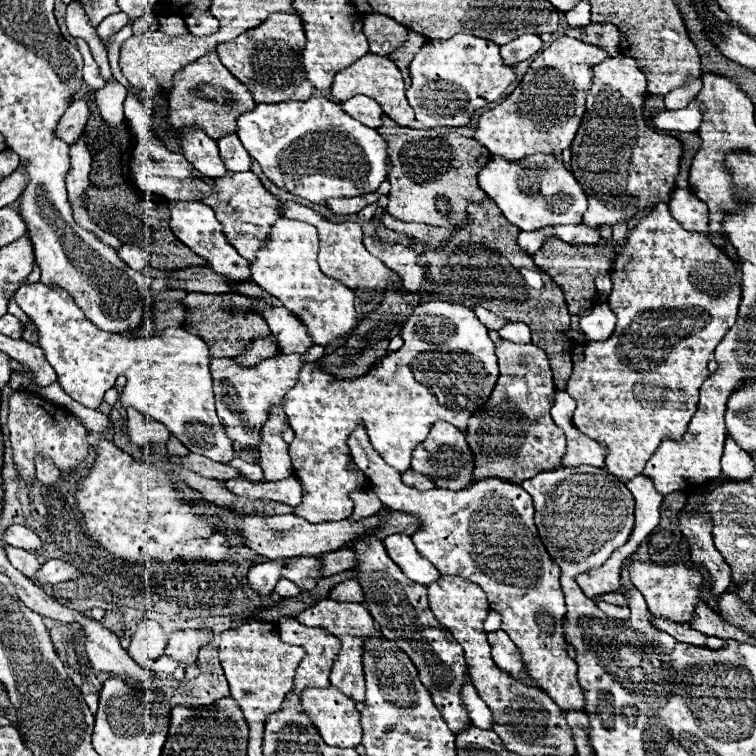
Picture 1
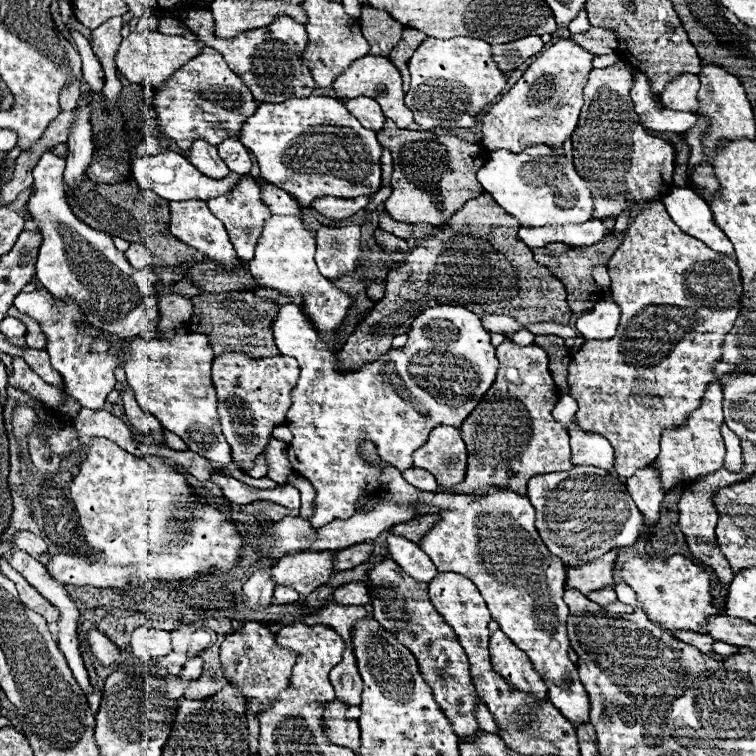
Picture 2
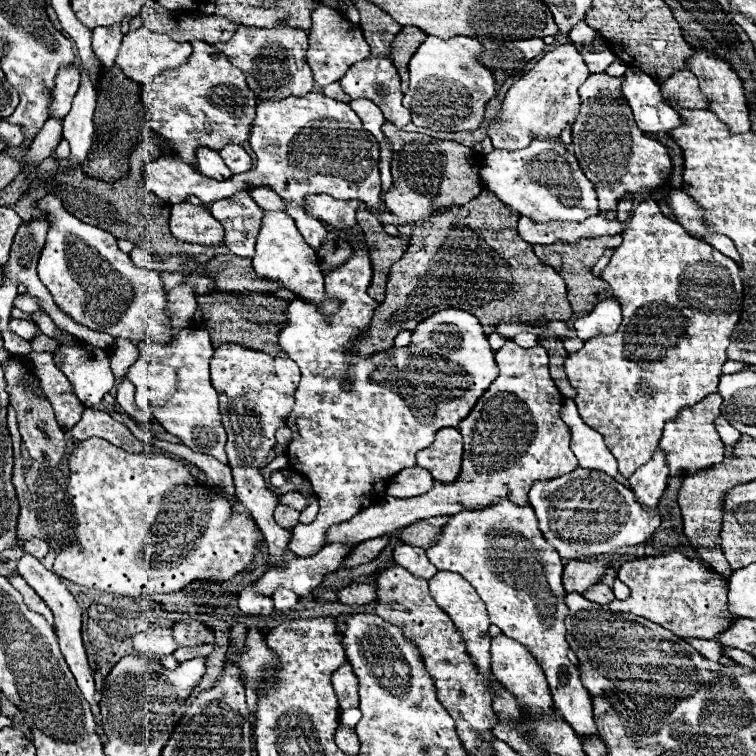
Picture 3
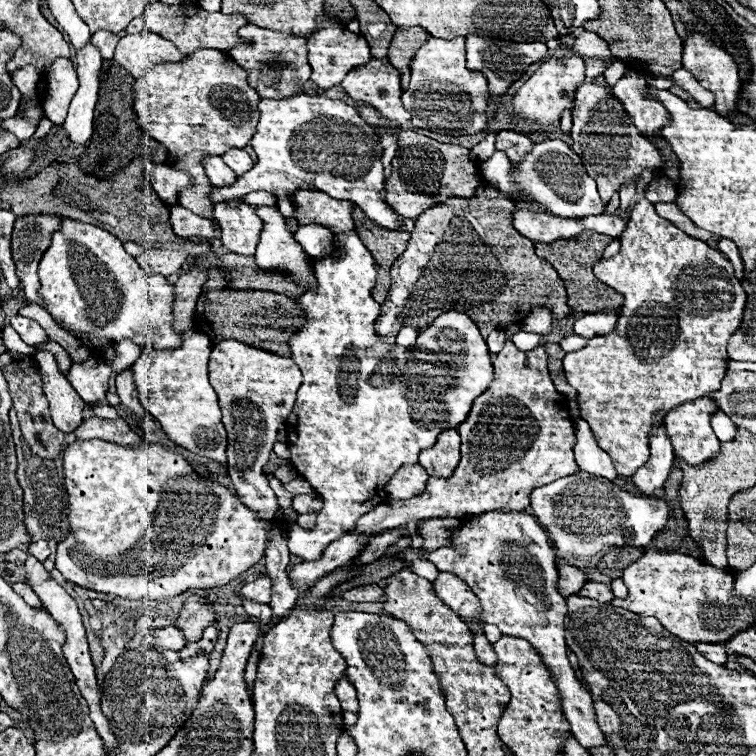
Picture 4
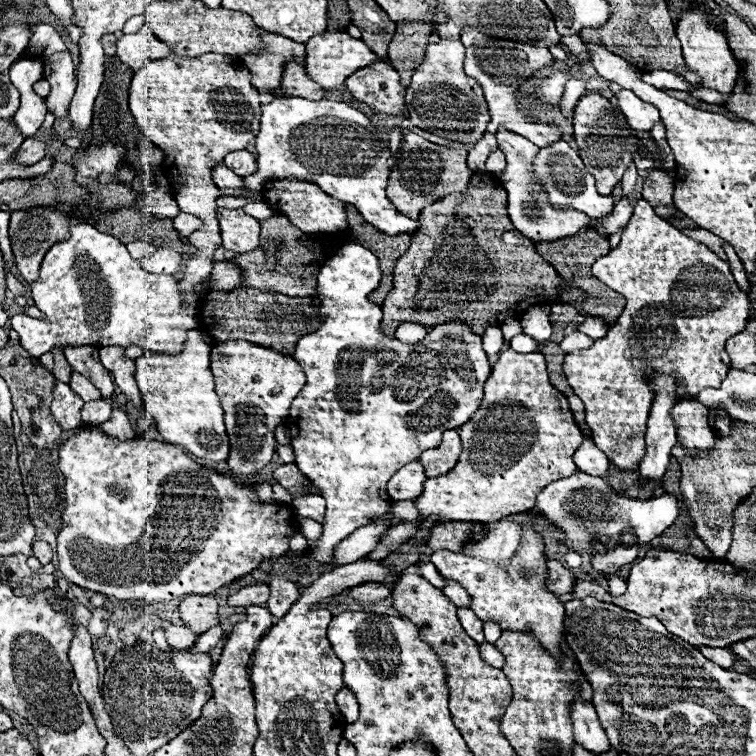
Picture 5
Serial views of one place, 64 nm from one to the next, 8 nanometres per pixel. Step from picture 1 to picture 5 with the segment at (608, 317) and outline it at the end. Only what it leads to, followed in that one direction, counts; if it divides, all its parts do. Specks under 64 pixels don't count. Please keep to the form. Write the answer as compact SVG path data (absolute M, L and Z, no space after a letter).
M586 318L584 324L578 326L580 332L584 332L586 336L598 340L600 336L604 336L608 332L608 326L606 324L600 324L600 318Z

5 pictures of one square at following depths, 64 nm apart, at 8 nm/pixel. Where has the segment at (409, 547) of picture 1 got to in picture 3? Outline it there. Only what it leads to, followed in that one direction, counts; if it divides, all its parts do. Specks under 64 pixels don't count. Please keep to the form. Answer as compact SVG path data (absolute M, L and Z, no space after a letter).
M392 542L392 544L394 544L394 560L396 560L396 564L406 568L414 576L430 580L438 572L436 566L428 562L426 552L422 548L408 546L408 544L402 544L402 542Z

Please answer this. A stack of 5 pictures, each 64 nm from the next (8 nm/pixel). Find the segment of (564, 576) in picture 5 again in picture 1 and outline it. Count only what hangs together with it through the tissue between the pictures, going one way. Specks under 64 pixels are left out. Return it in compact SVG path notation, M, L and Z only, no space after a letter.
M664 202L656 204L648 216L640 218L634 224L630 234L626 236L626 244L616 250L616 260L610 276L612 294L608 298L608 304L618 316L616 332L604 342L586 342L584 360L574 366L572 376L568 378L566 392L578 402L578 408L574 412L576 428L608 446L608 472L622 478L622 482L626 482L626 488L632 492L636 500L636 528L628 544L612 552L602 566L576 576L578 586L590 598L604 592L624 590L624 586L620 584L620 568L624 560L636 552L640 542L646 540L660 522L658 508L664 496L660 496L654 482L640 472L664 438L680 440L680 436L684 434L690 418L698 408L698 392L704 380L708 380L710 376L708 362L714 358L714 350L722 342L722 336L736 322L742 294L740 276L734 262L724 252L714 248L708 238L700 236L698 232L684 230L672 218L668 204Z

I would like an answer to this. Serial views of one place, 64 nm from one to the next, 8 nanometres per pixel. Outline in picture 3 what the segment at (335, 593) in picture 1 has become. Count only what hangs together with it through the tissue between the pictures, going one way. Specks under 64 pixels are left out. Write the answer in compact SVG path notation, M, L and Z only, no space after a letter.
M352 584L338 594L338 600L344 604L370 604L376 602L374 584Z

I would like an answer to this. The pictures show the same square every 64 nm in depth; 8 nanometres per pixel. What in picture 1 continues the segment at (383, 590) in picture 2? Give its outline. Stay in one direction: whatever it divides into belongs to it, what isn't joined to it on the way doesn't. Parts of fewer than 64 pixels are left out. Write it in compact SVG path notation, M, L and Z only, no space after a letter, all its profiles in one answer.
M366 536L358 538L350 544L350 548L358 550L358 566L356 566L356 580L360 580L360 586L364 588L364 602L378 622L380 630L388 640L394 640L414 662L414 666L420 672L420 680L430 690L434 704L442 712L446 724L452 728L454 734L460 734L470 724L468 710L460 702L458 708L458 696L464 686L464 674L466 674L466 660L462 646L454 640L454 636L434 618L428 598L426 598L426 586L412 582L402 574L402 570L390 560L386 554L384 542L378 536Z

